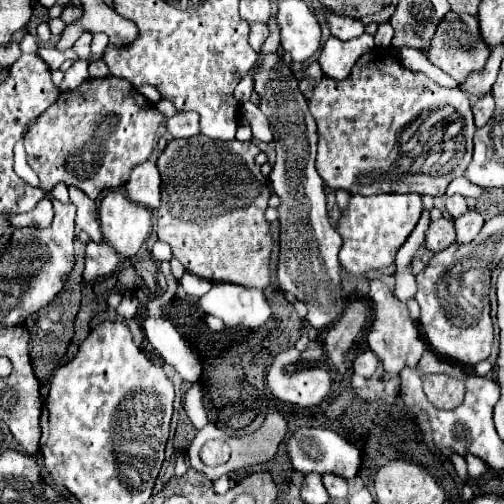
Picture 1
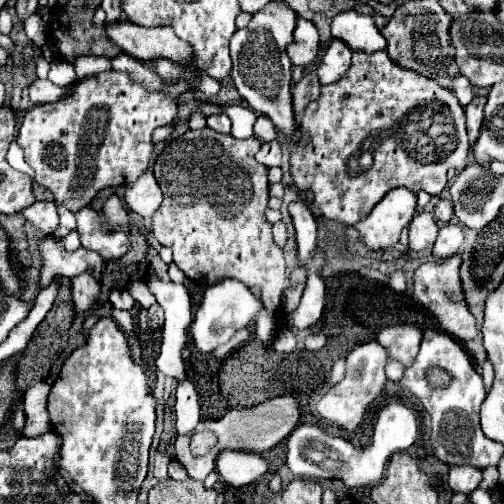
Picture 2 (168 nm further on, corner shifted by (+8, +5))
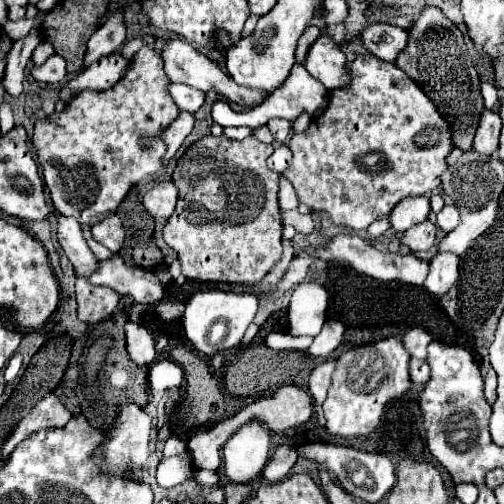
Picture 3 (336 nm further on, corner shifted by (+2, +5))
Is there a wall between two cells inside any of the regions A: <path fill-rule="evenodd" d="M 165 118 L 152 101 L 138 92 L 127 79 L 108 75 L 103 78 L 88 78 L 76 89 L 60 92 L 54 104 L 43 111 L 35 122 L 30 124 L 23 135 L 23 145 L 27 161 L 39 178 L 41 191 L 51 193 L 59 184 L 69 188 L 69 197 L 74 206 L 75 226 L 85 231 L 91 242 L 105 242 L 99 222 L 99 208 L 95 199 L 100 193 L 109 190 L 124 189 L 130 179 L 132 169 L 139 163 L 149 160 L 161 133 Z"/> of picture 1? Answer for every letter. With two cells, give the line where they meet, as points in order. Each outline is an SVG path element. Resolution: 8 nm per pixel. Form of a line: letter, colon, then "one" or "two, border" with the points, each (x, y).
A: two, border (69, 188), (73, 186), (94, 200)

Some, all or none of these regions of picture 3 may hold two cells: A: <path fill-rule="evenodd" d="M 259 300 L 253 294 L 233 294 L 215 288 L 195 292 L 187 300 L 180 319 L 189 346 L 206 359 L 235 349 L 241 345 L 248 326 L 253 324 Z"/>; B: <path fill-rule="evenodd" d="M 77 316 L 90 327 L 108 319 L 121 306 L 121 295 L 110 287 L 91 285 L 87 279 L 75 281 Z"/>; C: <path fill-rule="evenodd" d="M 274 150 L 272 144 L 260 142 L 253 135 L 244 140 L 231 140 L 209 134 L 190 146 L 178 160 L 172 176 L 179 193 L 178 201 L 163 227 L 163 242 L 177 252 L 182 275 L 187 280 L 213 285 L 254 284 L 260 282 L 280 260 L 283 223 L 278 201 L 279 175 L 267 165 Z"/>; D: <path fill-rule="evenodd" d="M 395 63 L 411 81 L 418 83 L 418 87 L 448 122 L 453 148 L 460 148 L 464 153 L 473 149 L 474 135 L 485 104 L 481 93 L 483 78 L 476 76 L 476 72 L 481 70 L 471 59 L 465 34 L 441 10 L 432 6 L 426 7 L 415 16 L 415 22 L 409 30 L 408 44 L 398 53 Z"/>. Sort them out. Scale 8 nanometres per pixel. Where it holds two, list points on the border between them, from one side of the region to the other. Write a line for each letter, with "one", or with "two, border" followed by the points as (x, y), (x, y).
A: one
B: one
C: one
D: one

